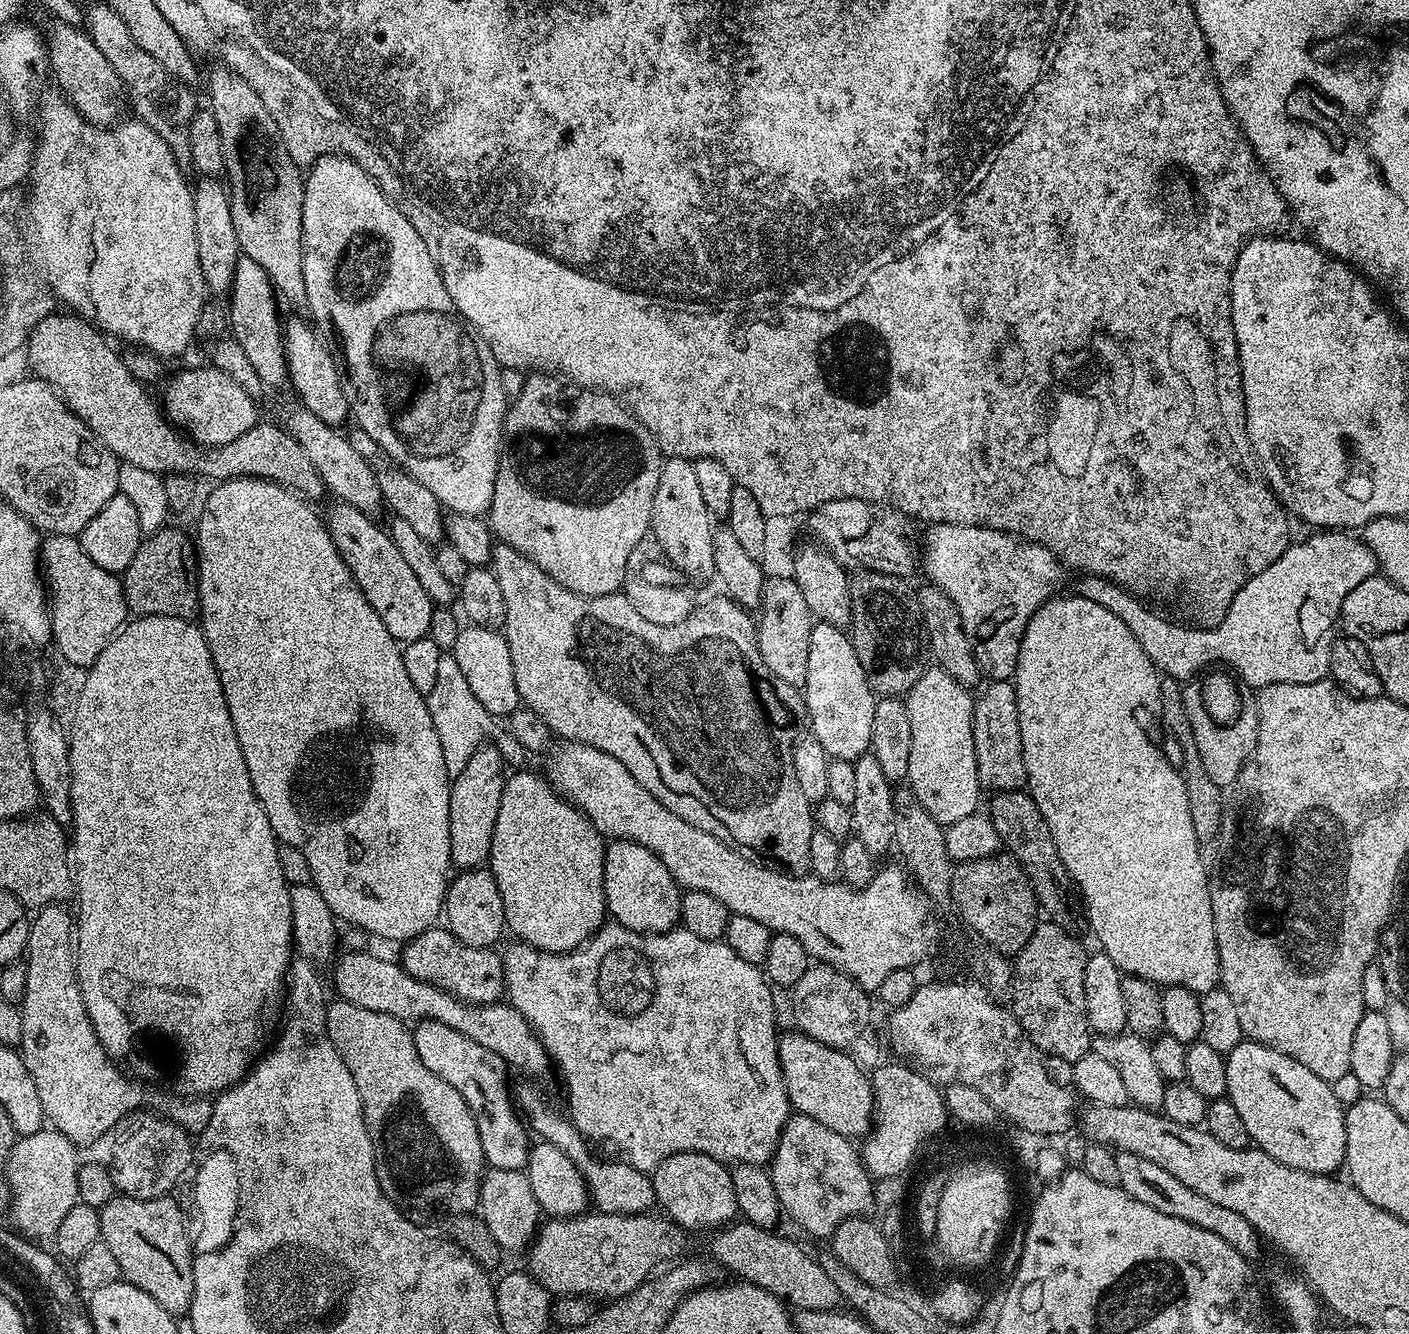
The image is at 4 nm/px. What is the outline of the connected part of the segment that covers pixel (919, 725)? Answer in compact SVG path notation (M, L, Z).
M939 666L925 667L924 672L914 682L914 686L906 694L906 703L910 718L911 745L909 770L906 779L907 787L926 806L926 814L934 818L941 826L954 822L962 822L962 818L977 815L980 804L980 779L978 764L974 758L974 732L972 730L972 706L974 696L965 685L960 684L946 670Z

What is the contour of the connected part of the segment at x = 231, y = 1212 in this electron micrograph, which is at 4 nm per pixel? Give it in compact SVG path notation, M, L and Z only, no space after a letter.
M215 1149L209 1151L208 1156L201 1164L194 1176L194 1219L192 1216L185 1219L188 1240L193 1251L198 1254L212 1253L228 1244L233 1234L233 1222L236 1220L238 1206L238 1186L236 1163L233 1156L226 1151Z

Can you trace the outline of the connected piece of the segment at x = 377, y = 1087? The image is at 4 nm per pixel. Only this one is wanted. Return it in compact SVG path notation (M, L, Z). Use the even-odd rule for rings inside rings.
M339 998L333 1001L326 1010L326 1032L338 1054L342 1054L342 1062L346 1062L350 1069L354 1086L358 1086L366 1130L376 1155L376 1177L386 1198L404 1210L417 1208L420 1212L428 1212L436 1207L448 1216L475 1213L480 1202L480 1177L486 1171L486 1161L476 1116L462 1094L458 1094L450 1082L426 1070L422 1058L418 1058L412 1032L405 1021L390 1014L378 1014L378 1010L362 1010L362 1006L354 1006Z

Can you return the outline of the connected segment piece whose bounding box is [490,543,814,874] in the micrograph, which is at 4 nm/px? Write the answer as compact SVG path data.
M497 543L492 550L490 567L498 578L498 586L502 589L502 599L506 601L506 618L502 629L508 640L510 662L514 670L514 686L518 686L520 703L525 708L534 710L542 722L552 732L553 737L564 742L594 746L610 758L618 758L636 781L666 810L674 810L678 818L690 822L690 826L698 826L698 830L706 830L706 834L714 834L718 842L730 846L738 854L755 860L761 864L775 866L789 874L804 874L809 871L810 838L814 831L814 808L802 794L802 786L798 786L798 778L794 778L794 758L792 749L796 747L798 733L801 731L800 719L806 716L803 695L794 687L778 678L770 671L770 666L762 662L762 654L756 645L756 624L747 611L735 600L720 594L717 600L708 600L697 607L682 622L671 626L662 626L658 622L646 622L638 610L623 594L611 596L580 596L562 587L546 570L542 570L526 554L514 550L508 544Z

